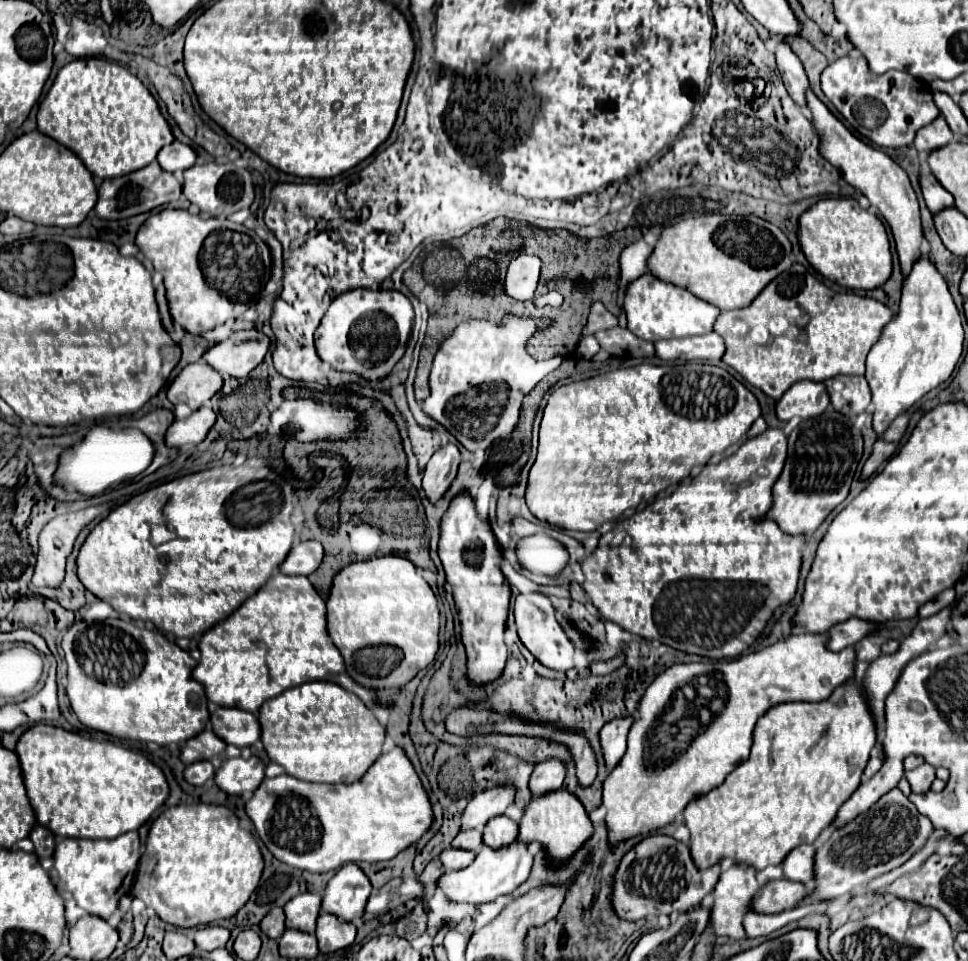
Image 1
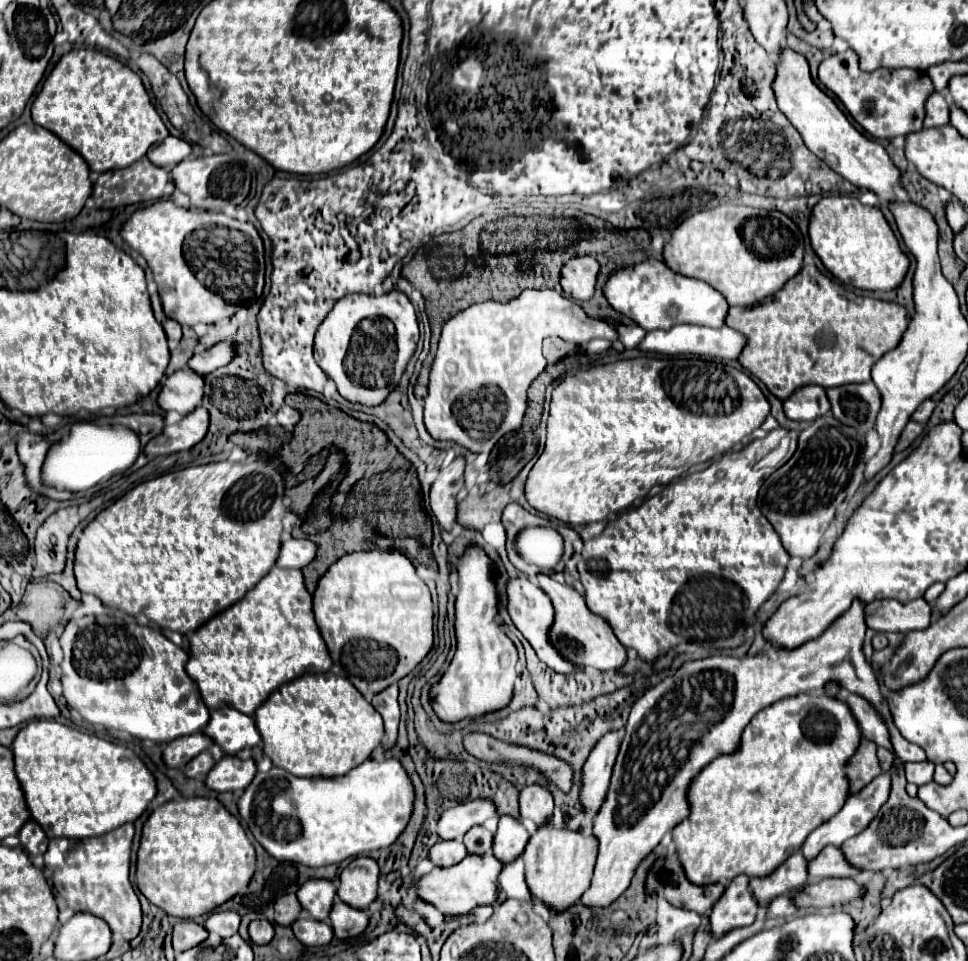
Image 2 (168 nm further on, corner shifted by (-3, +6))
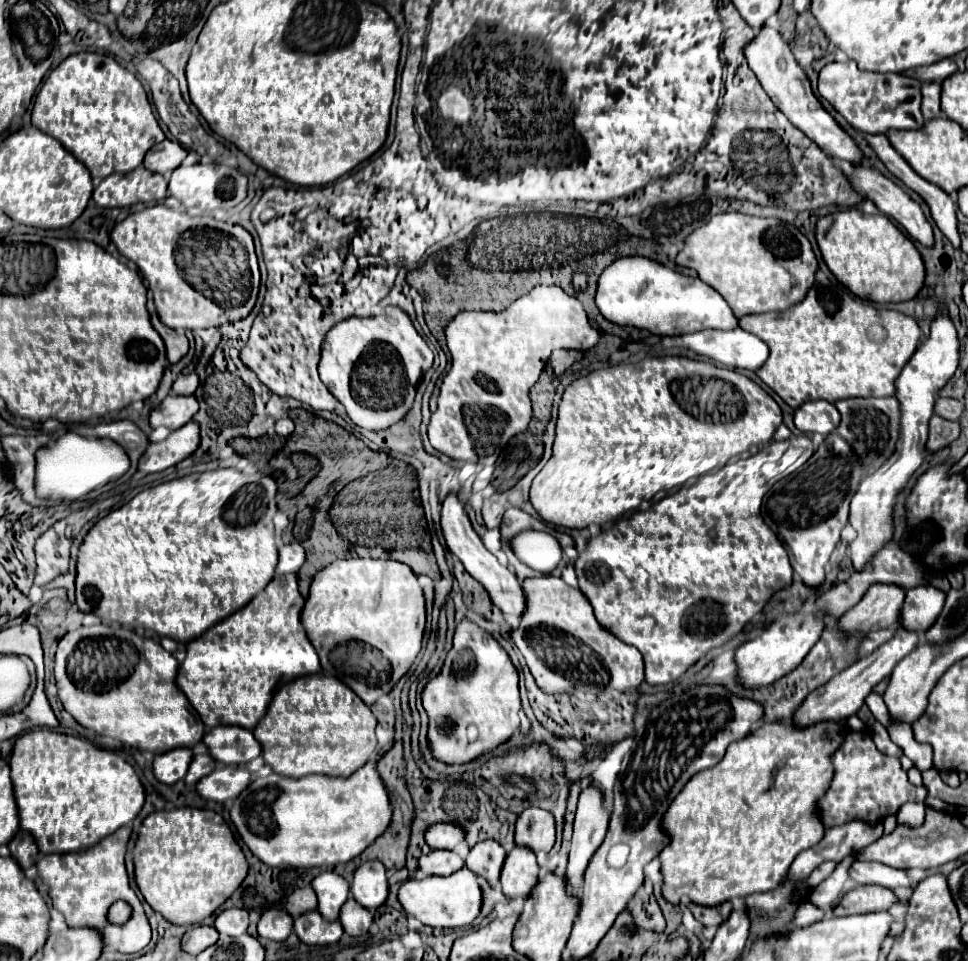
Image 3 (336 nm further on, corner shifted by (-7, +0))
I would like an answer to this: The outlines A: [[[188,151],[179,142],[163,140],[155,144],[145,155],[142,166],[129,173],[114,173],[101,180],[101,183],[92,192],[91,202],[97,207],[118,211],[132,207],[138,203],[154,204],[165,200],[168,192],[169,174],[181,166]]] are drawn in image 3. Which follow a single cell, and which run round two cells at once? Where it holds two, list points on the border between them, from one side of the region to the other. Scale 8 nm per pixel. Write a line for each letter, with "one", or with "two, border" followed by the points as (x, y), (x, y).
A: two, border (143, 164), (150, 171), (168, 176)

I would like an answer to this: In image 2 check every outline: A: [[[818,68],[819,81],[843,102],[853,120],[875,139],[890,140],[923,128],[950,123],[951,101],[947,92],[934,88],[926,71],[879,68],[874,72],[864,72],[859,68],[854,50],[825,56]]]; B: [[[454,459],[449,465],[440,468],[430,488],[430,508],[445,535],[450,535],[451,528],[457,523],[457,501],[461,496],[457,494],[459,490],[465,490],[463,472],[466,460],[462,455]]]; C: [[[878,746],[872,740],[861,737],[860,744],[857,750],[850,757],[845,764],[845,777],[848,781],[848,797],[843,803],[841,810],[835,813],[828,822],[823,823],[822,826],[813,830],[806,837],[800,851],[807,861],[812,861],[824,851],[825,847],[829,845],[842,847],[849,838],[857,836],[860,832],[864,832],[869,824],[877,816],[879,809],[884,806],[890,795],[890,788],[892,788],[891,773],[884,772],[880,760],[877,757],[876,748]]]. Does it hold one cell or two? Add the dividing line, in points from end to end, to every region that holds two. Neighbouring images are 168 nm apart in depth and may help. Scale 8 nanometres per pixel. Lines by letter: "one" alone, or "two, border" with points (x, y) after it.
A: two, border (936, 89), (931, 91), (924, 100), (924, 127)
B: one
C: two, border (884, 772), (874, 778), (860, 792), (848, 795)

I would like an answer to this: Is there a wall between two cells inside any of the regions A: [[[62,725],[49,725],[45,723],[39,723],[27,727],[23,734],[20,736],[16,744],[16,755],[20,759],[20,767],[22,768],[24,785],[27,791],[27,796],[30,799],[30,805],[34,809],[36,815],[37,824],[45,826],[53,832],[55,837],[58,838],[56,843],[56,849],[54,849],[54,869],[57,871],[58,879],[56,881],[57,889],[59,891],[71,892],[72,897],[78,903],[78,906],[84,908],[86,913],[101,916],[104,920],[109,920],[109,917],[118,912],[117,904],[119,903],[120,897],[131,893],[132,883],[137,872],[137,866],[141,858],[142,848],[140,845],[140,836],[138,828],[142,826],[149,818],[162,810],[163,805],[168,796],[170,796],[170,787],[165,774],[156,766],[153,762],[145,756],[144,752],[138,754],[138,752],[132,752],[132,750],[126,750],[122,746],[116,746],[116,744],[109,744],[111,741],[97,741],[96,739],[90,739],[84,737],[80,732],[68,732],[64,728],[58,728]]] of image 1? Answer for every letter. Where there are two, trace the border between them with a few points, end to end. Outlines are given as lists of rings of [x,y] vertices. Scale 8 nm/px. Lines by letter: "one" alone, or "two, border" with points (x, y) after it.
A: two, border (136, 831), (130, 830), (112, 838), (91, 839), (66, 836), (58, 838)

